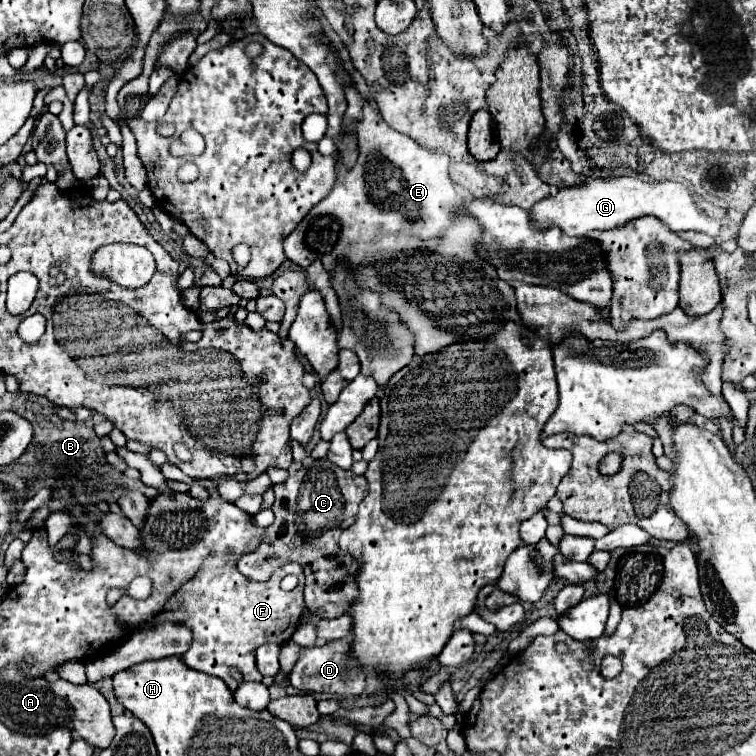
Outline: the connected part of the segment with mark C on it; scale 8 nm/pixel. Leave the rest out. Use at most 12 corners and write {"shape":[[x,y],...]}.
{"shape":[[328,459],[274,485],[268,539],[238,563],[264,581],[304,567],[306,607],[324,619],[356,599],[338,549],[368,491]]}

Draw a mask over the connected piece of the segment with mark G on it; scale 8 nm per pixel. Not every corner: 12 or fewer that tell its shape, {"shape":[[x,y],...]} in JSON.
{"shape":[[588,179],[530,209],[566,235],[652,215],[732,253],[740,223],[702,213],[684,183]]}

